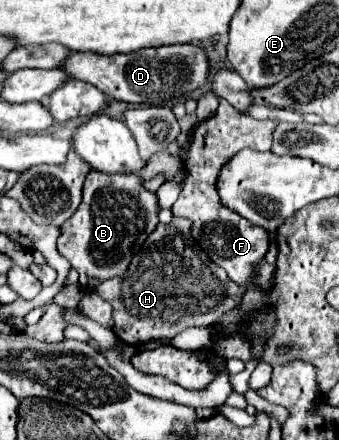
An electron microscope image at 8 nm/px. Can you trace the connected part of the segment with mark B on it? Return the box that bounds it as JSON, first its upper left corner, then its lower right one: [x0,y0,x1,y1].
[58,170,158,282]

